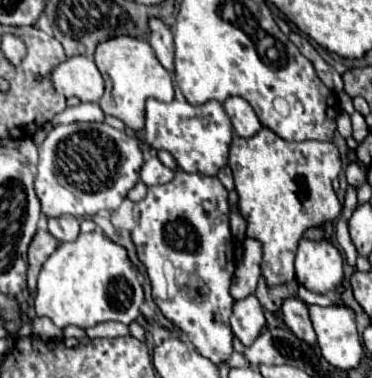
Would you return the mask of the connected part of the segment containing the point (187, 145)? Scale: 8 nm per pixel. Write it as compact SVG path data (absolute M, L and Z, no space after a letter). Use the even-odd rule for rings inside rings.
M177 85L176 98L172 103L148 99L146 103L146 141L154 149L166 149L174 155L184 171L198 171L200 175L216 175L228 163L228 147L232 141L232 123L218 101L204 105L190 105Z

